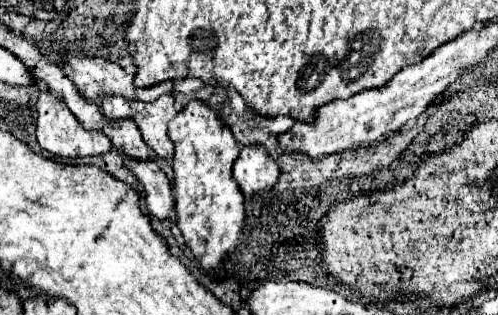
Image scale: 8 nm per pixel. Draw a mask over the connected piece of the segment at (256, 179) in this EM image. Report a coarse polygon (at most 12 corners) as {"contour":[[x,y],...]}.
{"contour":[[259,143],[233,165],[243,195],[267,193],[279,165]]}

